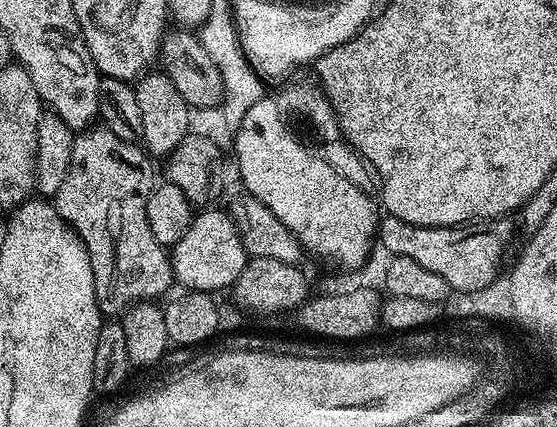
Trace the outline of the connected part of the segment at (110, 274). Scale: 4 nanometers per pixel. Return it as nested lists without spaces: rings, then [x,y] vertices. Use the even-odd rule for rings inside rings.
[[[102,124],[92,125],[76,133],[65,180],[61,180],[61,188],[57,188],[53,196],[55,210],[75,229],[75,234],[89,252],[99,313],[104,316],[122,315],[128,306],[142,300],[158,299],[158,294],[173,286],[168,251],[153,240],[153,232],[149,232],[149,220],[145,216],[145,204],[153,185],[150,161],[152,159],[136,143],[122,142]]]

